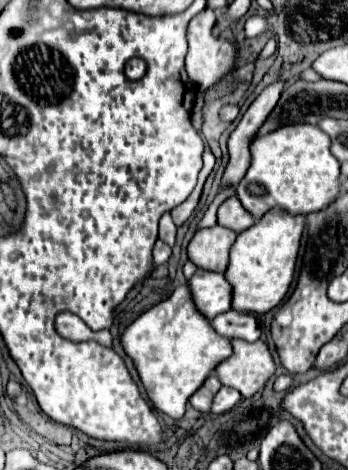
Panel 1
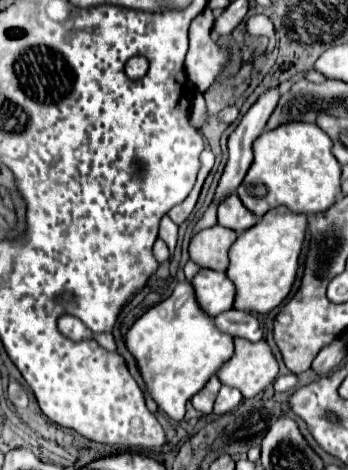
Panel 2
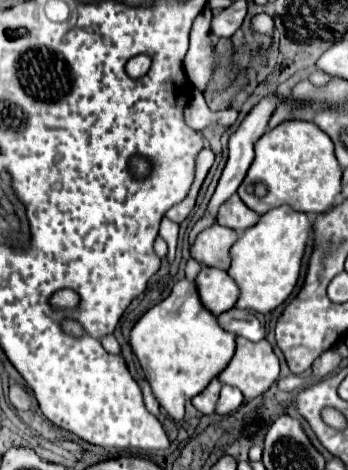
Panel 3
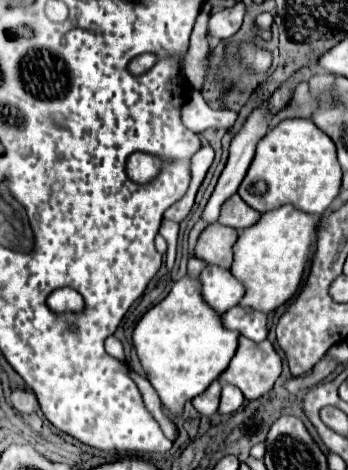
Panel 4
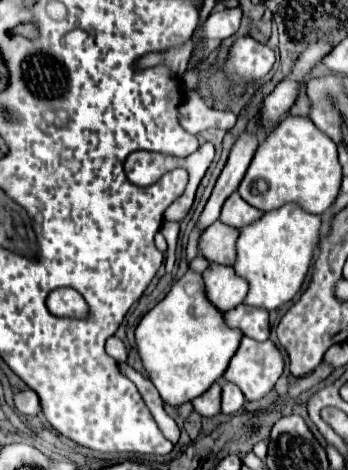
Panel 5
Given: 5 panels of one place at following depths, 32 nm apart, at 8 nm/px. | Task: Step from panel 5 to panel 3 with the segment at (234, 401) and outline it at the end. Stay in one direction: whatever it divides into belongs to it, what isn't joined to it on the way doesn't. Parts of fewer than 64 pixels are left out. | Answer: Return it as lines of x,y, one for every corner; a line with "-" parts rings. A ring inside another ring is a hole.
222,386
220,398
218,398
218,404
216,404
216,414
230,414
230,412
234,412
242,402
244,402
244,396
242,396
242,392
240,392
238,388

